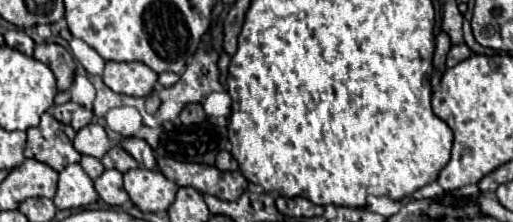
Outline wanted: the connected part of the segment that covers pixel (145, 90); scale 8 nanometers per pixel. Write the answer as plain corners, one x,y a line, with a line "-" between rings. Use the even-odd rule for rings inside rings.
108,61
102,79
112,91
120,95
144,97
154,91
158,83
158,73
154,73
150,67
138,61
132,61
132,63

